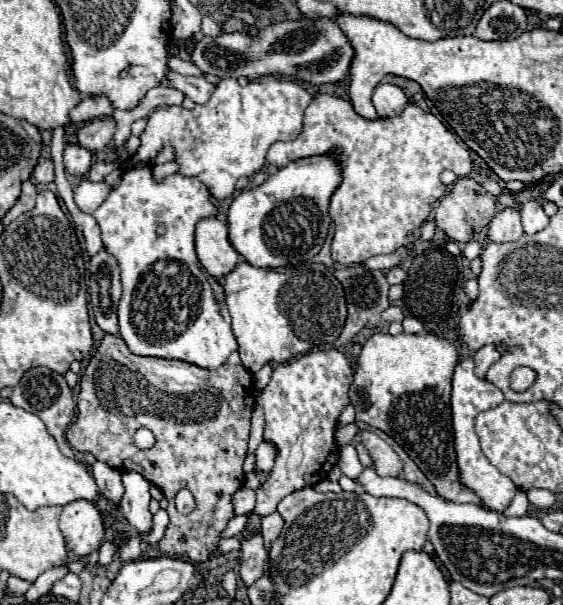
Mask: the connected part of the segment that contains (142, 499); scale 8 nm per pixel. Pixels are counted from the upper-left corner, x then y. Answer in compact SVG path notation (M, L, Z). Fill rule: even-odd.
M124 471L122 473L122 483L124 483L124 497L118 505L122 515L128 519L132 527L138 531L148 531L152 525L152 515L148 511L150 503L150 483L148 479L138 473L138 471Z

